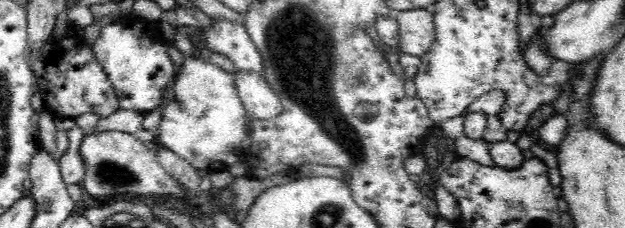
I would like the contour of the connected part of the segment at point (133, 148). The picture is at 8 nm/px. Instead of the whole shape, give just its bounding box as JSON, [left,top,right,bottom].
[80,130,186,202]

